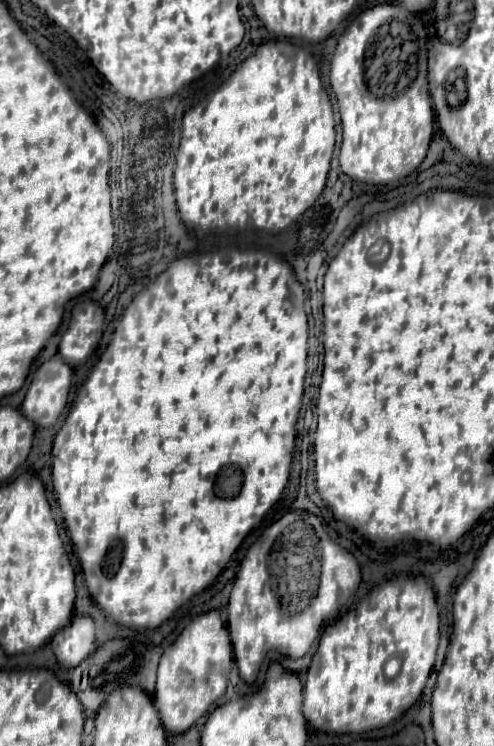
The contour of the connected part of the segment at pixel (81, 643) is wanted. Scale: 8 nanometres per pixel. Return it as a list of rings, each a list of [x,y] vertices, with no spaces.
[[[73,615],[69,625],[53,635],[51,647],[63,667],[79,665],[89,653],[95,651],[93,619],[89,615]]]

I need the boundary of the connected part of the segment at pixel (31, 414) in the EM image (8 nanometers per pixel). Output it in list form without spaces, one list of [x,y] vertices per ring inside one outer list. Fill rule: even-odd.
[[[59,355],[43,361],[33,373],[31,385],[21,403],[21,413],[37,427],[55,425],[67,405],[73,369]]]

